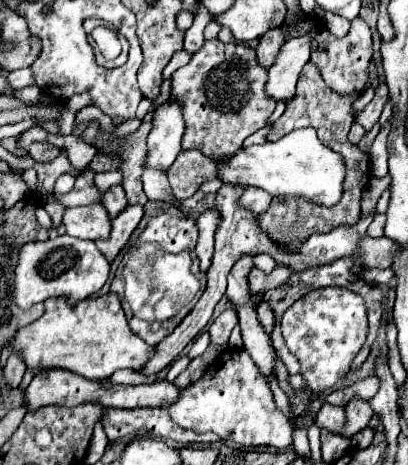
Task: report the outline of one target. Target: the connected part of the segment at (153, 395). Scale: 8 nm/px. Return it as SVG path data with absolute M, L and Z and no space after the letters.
M49 369L33 377L23 399L27 411L37 411L39 407L45 405L77 407L81 403L99 403L103 407L113 408L159 407L163 401L167 403L177 401L177 397L179 397L179 389L169 381L155 381L151 385L115 385L111 381L89 381L63 369Z

